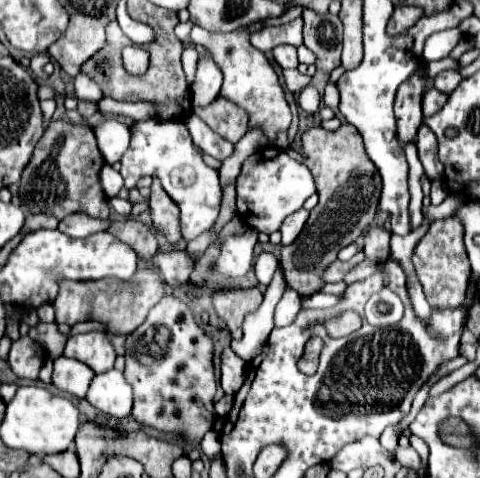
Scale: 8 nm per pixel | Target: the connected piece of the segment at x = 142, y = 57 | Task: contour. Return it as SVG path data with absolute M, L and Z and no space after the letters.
M125 48L121 52L123 58L123 68L133 74L133 76L141 76L147 70L149 64L149 54L143 48Z

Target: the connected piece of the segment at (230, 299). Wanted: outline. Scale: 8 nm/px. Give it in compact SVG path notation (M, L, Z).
M257 288L251 290L233 290L233 292L217 292L213 296L213 306L217 316L225 322L231 336L235 340L241 338L243 318L259 308L263 294Z

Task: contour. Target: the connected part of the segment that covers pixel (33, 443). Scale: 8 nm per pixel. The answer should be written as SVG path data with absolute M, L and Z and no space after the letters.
M39 380L37 384L21 386L13 400L7 404L7 412L1 424L1 440L9 448L25 450L37 456L45 454L57 454L65 452L79 428L79 410L71 402L71 397L57 390L52 384L43 384Z

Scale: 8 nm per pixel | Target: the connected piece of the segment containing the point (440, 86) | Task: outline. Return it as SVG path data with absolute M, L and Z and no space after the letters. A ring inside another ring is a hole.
M443 70L437 74L437 78L433 80L433 86L445 94L449 94L451 90L455 90L455 86L461 82L461 74L455 70Z

